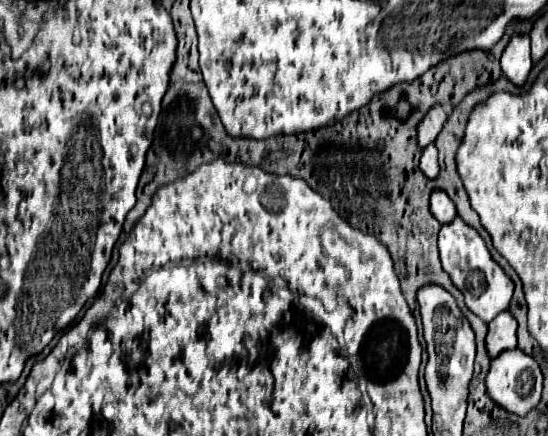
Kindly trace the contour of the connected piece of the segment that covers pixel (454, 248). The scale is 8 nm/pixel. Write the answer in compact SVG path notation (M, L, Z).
M456 215L450 223L442 223L438 233L438 247L442 267L450 275L454 285L464 293L464 301L470 311L474 311L484 323L490 323L500 311L508 309L514 283L492 259L484 237L472 225L468 225L460 215Z

